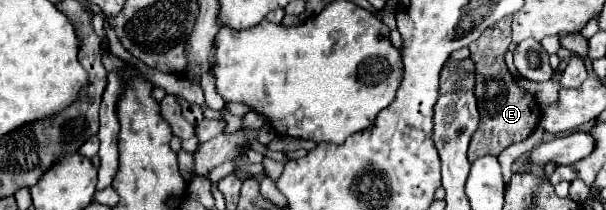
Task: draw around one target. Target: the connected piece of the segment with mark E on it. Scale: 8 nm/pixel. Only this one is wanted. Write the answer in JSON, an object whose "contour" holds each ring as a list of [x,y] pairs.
{"contour":[[[511,17],[501,19],[483,35],[469,45],[469,59],[475,63],[475,97],[479,103],[481,123],[475,131],[471,145],[469,145],[469,159],[475,161],[483,155],[499,155],[503,149],[507,149],[513,143],[519,143],[531,135],[535,125],[541,117],[541,107],[535,103],[533,95],[527,95],[527,91],[521,91],[515,83],[513,75],[509,73],[505,65],[505,53],[511,43]]]}

